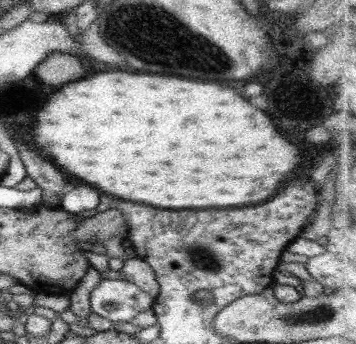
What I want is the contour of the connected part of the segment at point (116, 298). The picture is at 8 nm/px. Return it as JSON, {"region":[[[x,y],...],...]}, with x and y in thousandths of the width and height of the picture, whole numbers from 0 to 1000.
{"region":[[[284,808],[253,852],[253,898],[326,945],[371,933],[396,904],[416,904],[430,872],[424,858],[362,817]]]}

